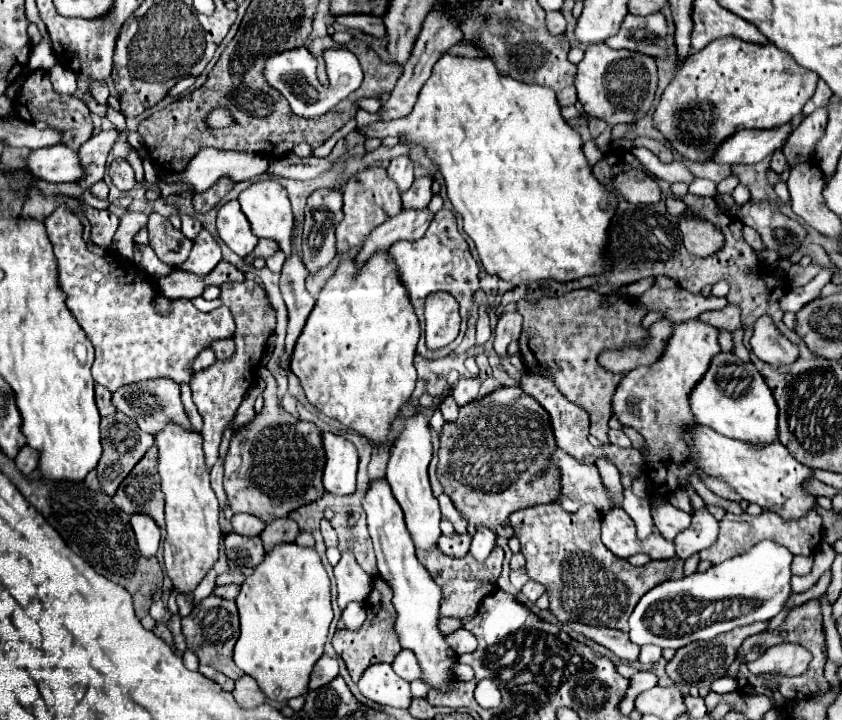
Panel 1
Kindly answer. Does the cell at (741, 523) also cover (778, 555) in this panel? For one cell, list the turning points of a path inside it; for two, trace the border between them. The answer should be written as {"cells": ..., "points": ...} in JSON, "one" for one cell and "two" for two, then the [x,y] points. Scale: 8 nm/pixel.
{"cells":"two","points":[[713,565],[720,564],[720,562],[729,560],[734,556],[748,553],[758,542],[764,540],[777,542],[785,546],[794,556]]}

